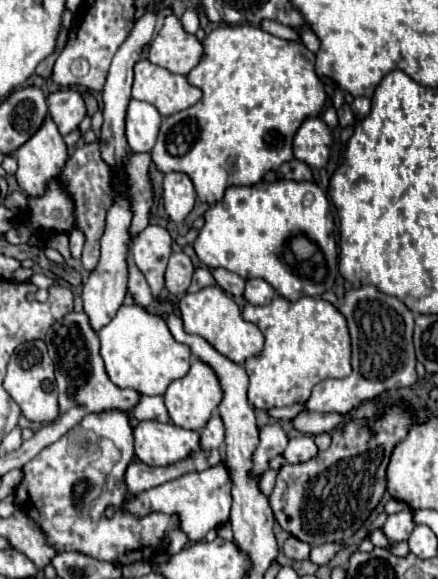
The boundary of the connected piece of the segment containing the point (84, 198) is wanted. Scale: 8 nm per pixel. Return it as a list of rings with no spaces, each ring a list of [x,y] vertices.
[[[85,144],[75,150],[75,154],[67,160],[67,166],[61,172],[61,182],[75,202],[75,218],[77,228],[85,232],[85,248],[83,248],[83,266],[85,270],[93,270],[99,260],[99,234],[103,234],[107,206],[111,206],[111,168],[101,160],[99,144]]]

